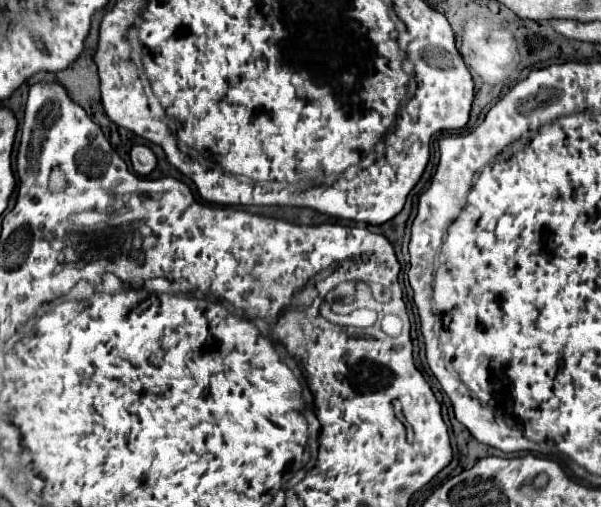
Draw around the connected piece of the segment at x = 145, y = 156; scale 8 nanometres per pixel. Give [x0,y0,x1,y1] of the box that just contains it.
[129,144,157,176]

